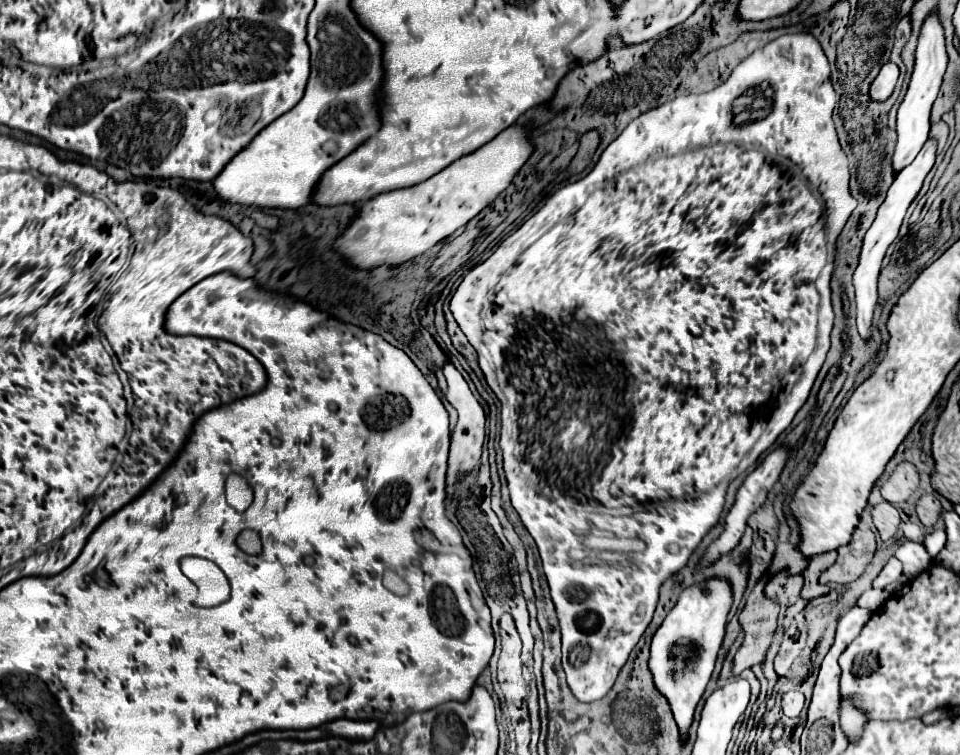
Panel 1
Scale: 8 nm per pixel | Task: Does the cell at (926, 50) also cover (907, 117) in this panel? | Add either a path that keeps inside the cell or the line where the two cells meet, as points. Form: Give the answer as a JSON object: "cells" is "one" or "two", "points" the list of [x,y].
{"cells":"one","points":[[921,84]]}

